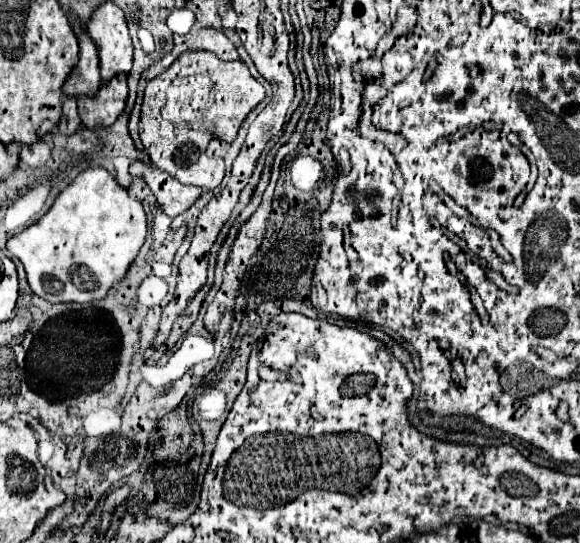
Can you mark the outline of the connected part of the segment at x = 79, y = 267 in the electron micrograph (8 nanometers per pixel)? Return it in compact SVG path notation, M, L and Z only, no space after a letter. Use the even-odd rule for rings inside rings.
M87 168L55 198L45 216L7 240L7 250L23 262L27 282L37 296L81 304L105 298L107 290L127 274L145 236L147 218L141 202L105 168ZM47 276L51 276L49 290L45 290Z

